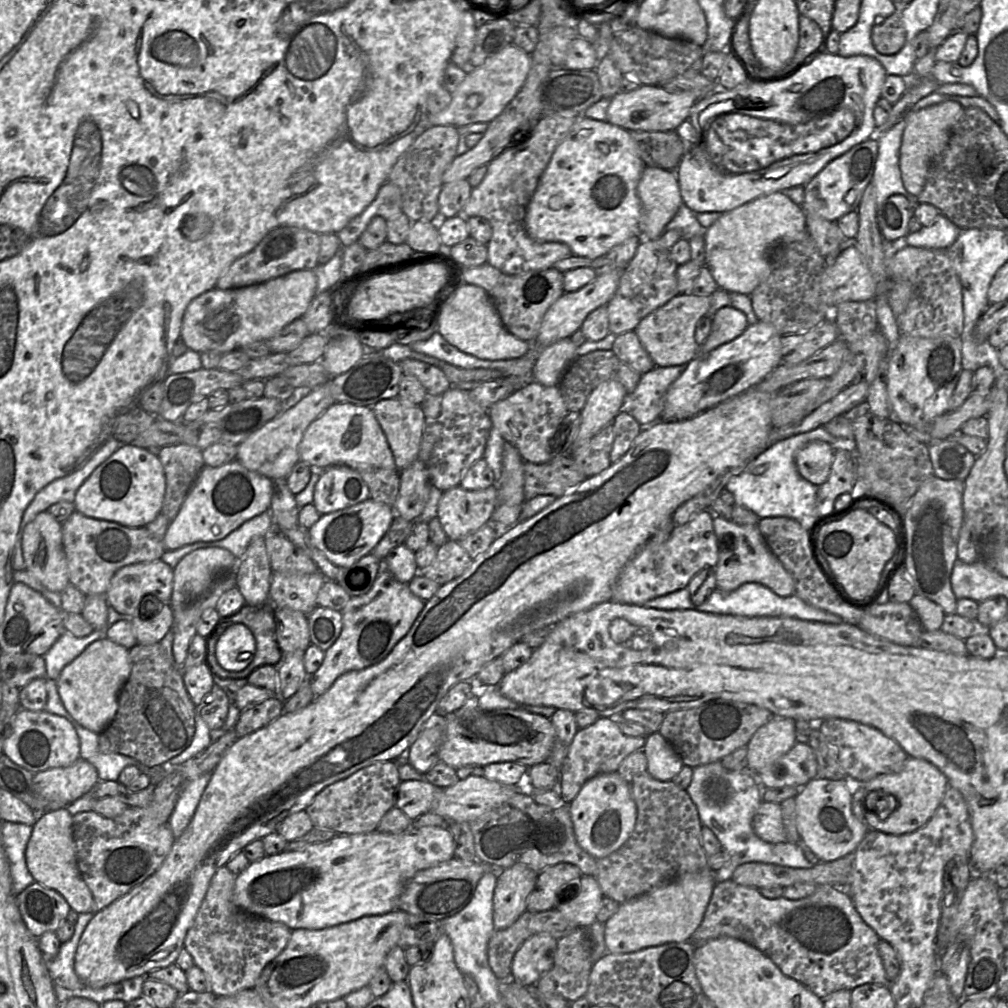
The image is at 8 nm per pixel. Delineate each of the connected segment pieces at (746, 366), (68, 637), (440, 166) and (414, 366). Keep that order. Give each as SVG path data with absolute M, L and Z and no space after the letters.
M757 321L734 340L707 354L699 353L668 388L661 420L689 419L753 388L780 365L781 337L771 324Z
M94 630L83 638L75 637L69 632L63 632L43 656L47 678L57 680L66 665L77 658L90 644L102 638L106 638L106 630Z
M454 126L428 127L405 151L392 168L388 181L397 185L402 194L402 211L412 221L438 222L438 198L442 177L456 157L460 130Z
M409 358L398 364L403 374L415 376L428 394L442 395L452 386L443 371L434 365Z

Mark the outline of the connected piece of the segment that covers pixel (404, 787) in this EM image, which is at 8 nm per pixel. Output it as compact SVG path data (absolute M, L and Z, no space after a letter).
M427 780L402 781L398 787L395 806L412 821L429 812L441 789Z

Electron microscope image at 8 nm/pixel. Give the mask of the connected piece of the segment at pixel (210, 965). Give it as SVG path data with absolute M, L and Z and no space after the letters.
M226 865L215 872L184 940L184 947L205 973L209 990L216 996L253 988L265 966L283 951L291 937L292 929L284 923L240 909L233 899L235 881L236 875Z

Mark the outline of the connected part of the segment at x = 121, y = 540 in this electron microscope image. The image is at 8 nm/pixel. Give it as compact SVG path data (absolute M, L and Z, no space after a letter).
M77 511L62 524L62 534L69 581L85 596L106 597L110 581L119 569L160 560L166 551L163 539L155 538L147 528L128 528L115 522L89 518Z

